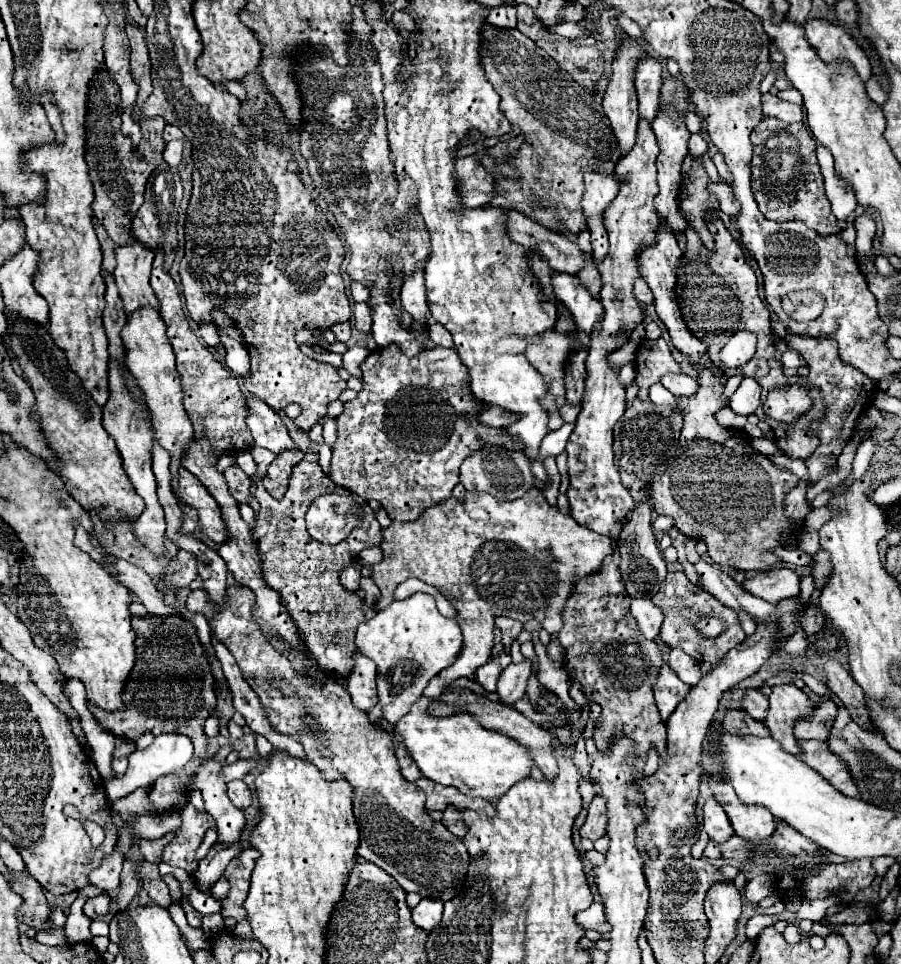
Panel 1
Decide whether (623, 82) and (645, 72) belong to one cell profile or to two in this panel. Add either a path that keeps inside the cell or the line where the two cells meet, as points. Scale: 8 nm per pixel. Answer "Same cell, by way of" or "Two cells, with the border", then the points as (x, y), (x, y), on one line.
Two cells, with the border (640, 119), (638, 109), (638, 96), (634, 85), (634, 73), (637, 62), (640, 60), (640, 57), (642, 57), (642, 55), (646, 53)

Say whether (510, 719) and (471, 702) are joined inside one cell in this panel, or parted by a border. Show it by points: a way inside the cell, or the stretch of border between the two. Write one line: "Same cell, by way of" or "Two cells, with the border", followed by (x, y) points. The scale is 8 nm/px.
Same cell, by way of (489, 719)

